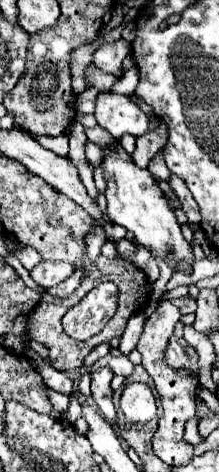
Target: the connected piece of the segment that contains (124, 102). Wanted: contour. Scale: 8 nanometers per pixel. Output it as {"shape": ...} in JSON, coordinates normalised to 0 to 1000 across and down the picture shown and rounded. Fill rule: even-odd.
{"shape":[[[525,197],[443,201],[434,248],[452,269],[489,273],[525,294],[543,294],[562,282],[635,290],[680,269],[680,248],[589,206]]]}

